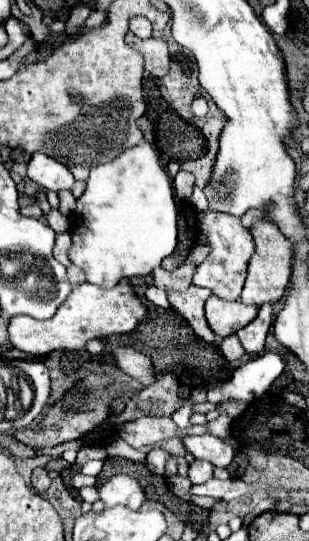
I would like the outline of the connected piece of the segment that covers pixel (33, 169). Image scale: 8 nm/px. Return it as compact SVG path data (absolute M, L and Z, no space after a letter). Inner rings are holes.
M34 153L30 163L28 163L28 177L38 183L38 187L48 189L48 191L64 191L72 189L74 177L72 173L62 167L62 163L54 161L52 157L44 153Z

